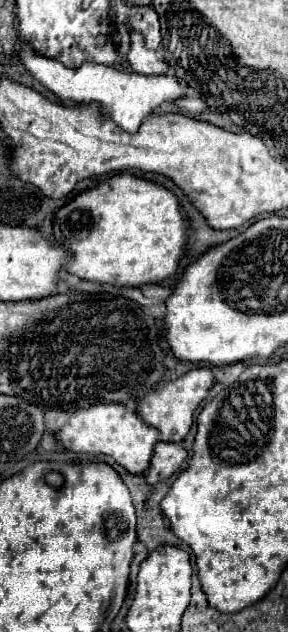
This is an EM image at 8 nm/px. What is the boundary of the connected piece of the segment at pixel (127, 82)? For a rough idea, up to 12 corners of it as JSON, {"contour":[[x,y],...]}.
{"contour":[[37,56],[21,64],[61,100],[97,102],[125,132],[183,94],[175,76]]}

